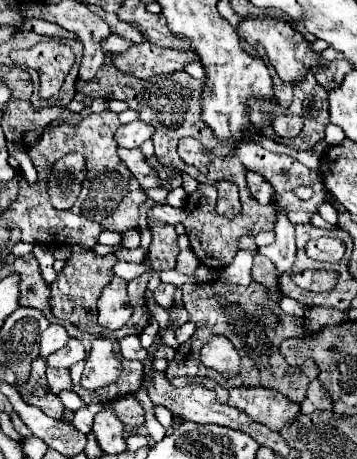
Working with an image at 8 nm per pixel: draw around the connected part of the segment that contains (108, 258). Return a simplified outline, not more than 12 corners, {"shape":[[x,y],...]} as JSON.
{"shape":[[71,245],[51,285],[53,315],[107,335],[97,299],[113,279],[115,253]]}

